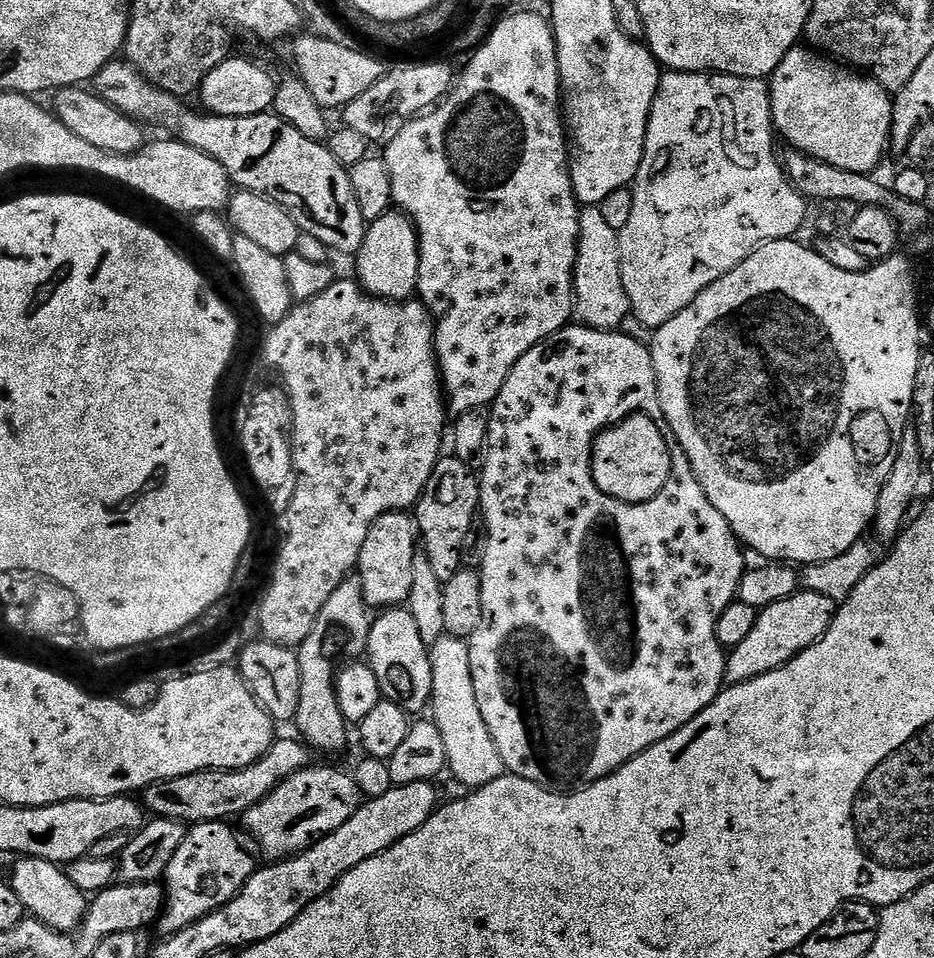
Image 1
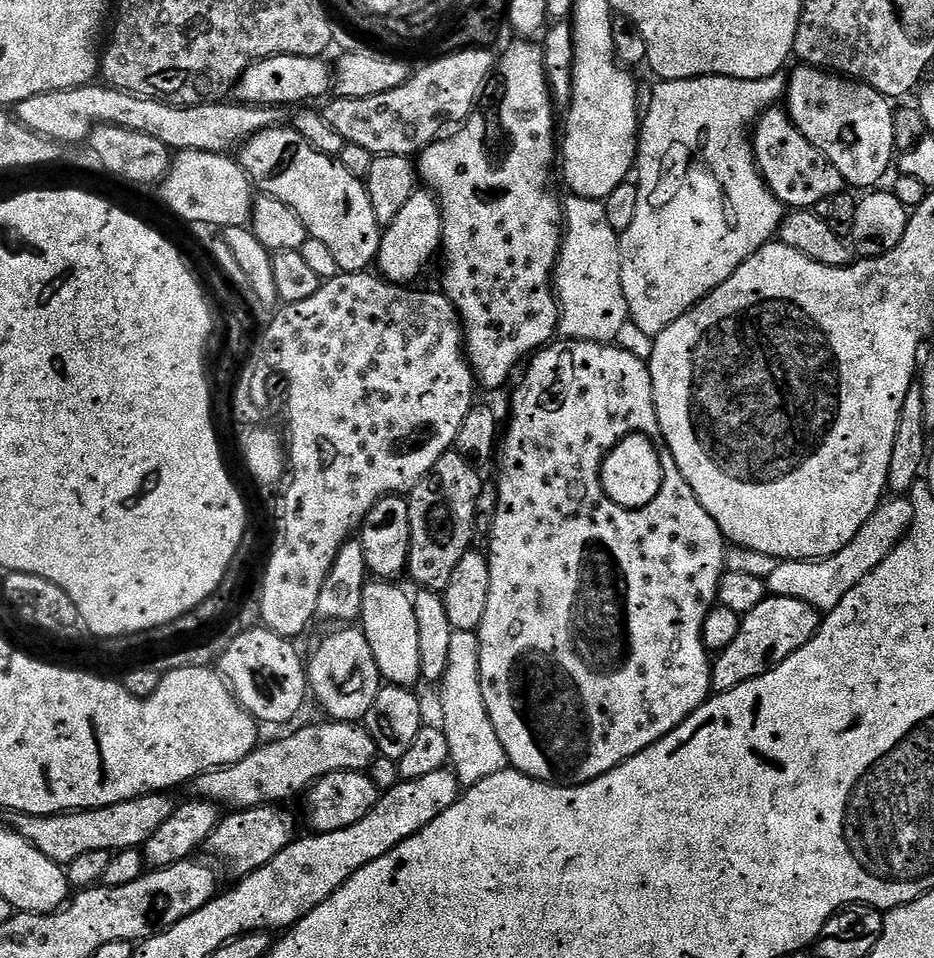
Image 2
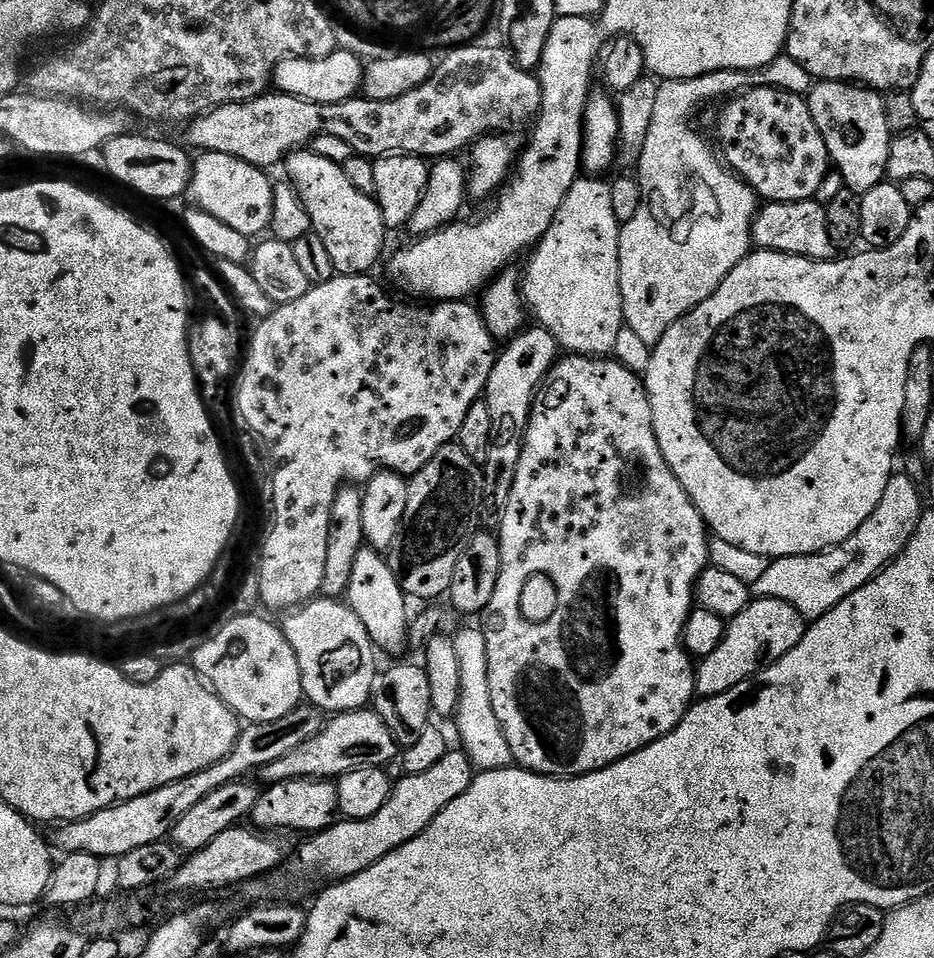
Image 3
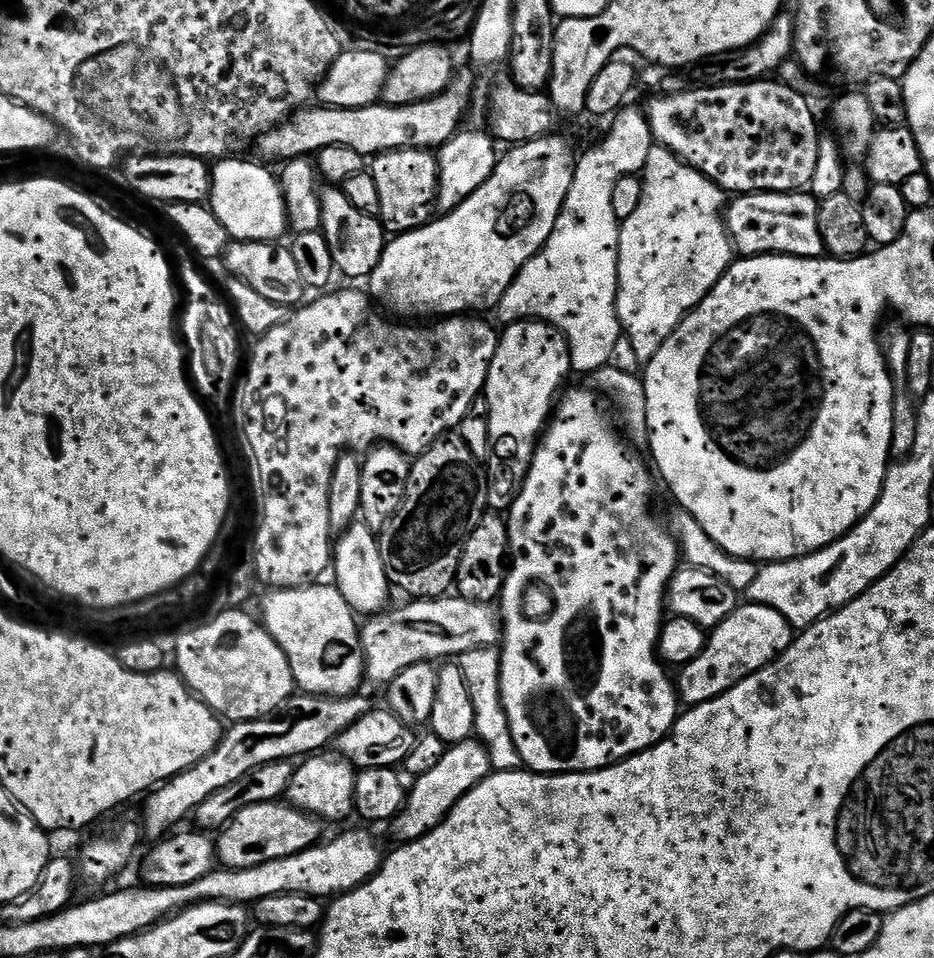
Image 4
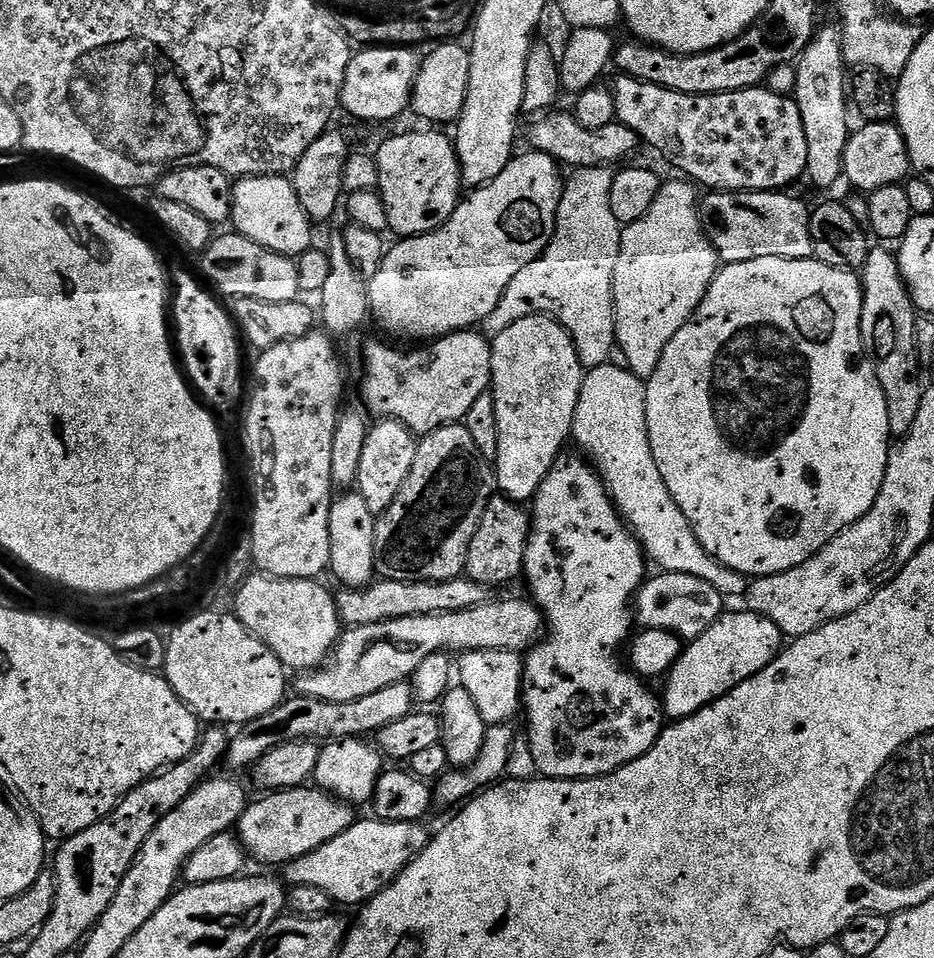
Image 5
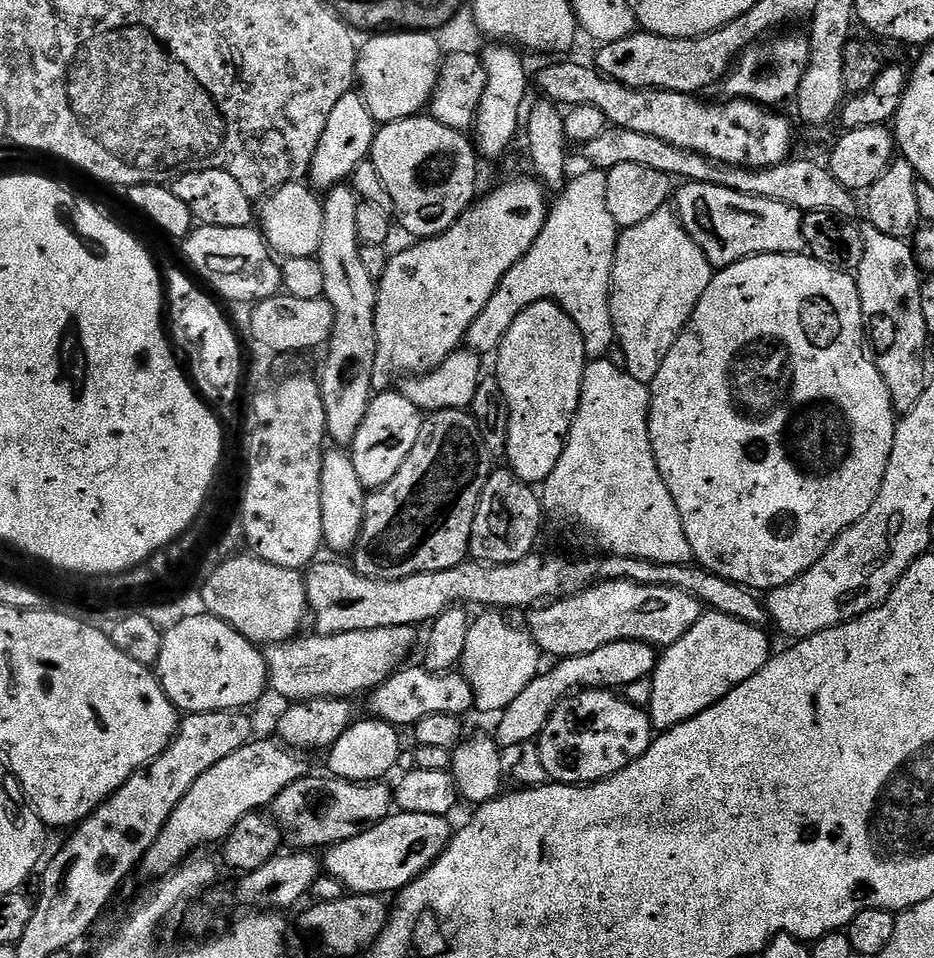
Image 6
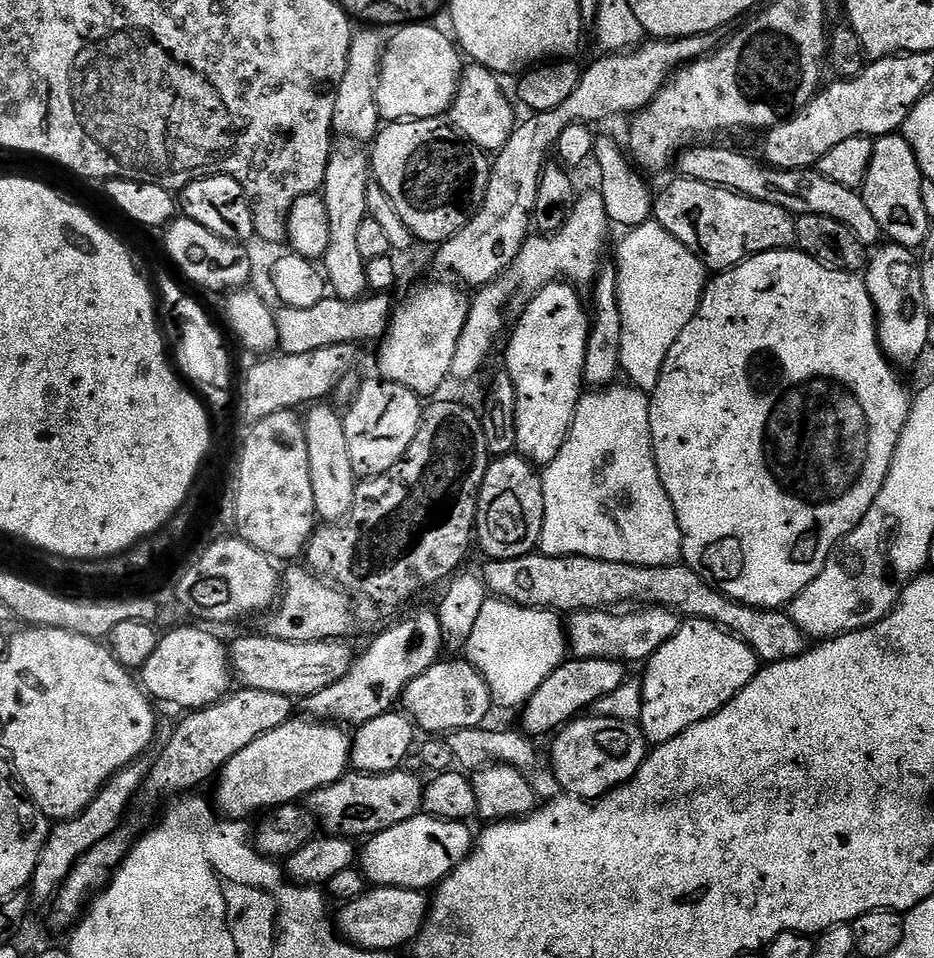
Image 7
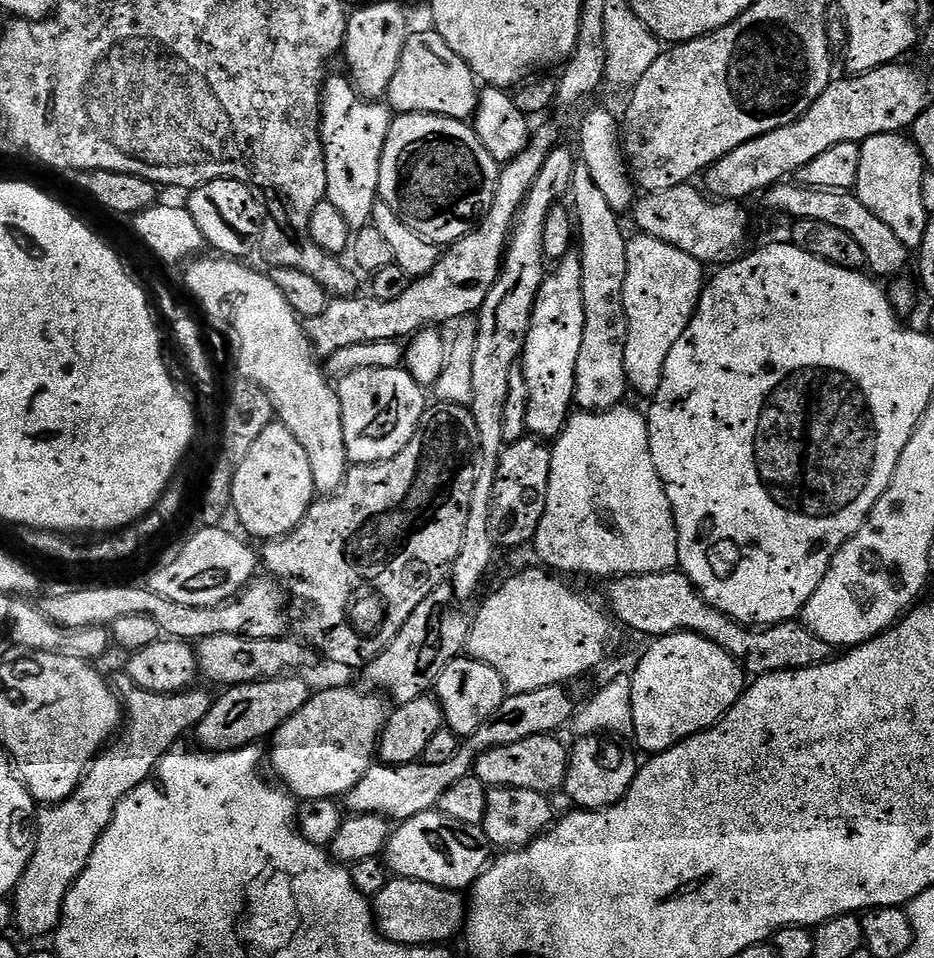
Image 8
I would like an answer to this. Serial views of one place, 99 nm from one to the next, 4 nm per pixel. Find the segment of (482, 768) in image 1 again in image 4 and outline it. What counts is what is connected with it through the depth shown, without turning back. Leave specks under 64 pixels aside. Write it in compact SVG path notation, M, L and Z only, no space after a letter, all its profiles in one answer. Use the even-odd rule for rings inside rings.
M495 647L475 648L464 652L458 658L462 674L466 674L466 686L470 686L470 702L474 702L476 711L475 739L481 740L492 754L492 767L497 772L514 772L521 767L518 746L514 744L514 734L510 732L510 722L506 710L502 706L502 690L500 689L500 653Z

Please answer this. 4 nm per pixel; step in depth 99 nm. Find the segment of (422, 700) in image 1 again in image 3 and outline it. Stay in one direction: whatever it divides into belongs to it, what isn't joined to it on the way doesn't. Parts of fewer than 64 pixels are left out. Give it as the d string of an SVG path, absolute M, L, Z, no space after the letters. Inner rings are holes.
M364 547L354 562L354 574L350 574L350 586L346 593L348 607L358 614L362 626L370 634L373 645L381 653L396 648L410 636L410 615L408 616L409 597L404 595L398 578L392 573L391 563L376 549Z

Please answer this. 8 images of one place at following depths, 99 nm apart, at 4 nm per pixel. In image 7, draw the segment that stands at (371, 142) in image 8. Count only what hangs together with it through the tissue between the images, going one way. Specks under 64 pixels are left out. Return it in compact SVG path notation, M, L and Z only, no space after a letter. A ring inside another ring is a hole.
M340 142L335 145L326 170L322 195L330 218L330 246L322 261L322 271L331 291L342 300L361 299L369 291L366 282L366 261L358 250L358 230L368 217L366 190L370 183L370 156L359 143Z

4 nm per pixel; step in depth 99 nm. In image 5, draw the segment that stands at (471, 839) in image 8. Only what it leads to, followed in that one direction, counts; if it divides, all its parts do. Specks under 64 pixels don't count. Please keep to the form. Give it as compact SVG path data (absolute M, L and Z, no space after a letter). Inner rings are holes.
M375 818L357 819L356 823L350 826L350 830L342 830L338 838L330 838L330 842L318 846L318 850L310 850L310 854L302 854L302 858L283 865L283 879L292 886L318 886L320 890L326 890L326 894L330 894L337 905L363 906L374 899L386 886L390 886L394 878L402 874L404 867L414 858L418 858L422 850L426 850L430 832L427 832L424 826L420 822L411 824L410 822L390 822Z

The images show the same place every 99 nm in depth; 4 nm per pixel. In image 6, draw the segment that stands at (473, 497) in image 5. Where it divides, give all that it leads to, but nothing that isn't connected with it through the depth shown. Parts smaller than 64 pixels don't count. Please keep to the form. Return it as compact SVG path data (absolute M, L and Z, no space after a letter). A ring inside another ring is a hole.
M447 408L446 410L438 410L425 415L424 425L418 434L418 442L414 442L414 450L410 450L406 462L402 462L402 470L398 470L398 474L394 474L394 478L390 478L390 482L386 482L386 486L367 493L368 501L364 511L364 525L360 531L360 537L355 549L350 556L351 563L356 571L361 572L364 576L373 576L379 580L401 580L410 574L426 574L438 570L450 570L454 566L464 563L470 556L468 547L470 546L470 534L474 526L474 514L478 510L482 490L486 486L492 471L494 471L493 457L488 455L486 446L482 442L482 434L478 430L478 422L472 417L471 411L462 408Z

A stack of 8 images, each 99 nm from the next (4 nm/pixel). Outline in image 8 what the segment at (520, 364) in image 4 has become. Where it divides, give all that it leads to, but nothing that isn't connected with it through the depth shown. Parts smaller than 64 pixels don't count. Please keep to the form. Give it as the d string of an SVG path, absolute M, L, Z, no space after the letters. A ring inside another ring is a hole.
M573 248L545 275L531 314L524 355L520 364L526 374L530 404L527 406L528 432L544 440L559 436L571 413L576 393L574 374L585 330L585 306L582 303L582 262L579 249Z

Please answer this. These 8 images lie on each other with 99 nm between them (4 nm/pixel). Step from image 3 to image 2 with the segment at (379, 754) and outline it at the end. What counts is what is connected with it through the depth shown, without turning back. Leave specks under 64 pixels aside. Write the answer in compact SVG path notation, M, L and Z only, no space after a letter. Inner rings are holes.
M327 722L328 724L308 724L281 740L272 740L261 743L246 758L242 758L237 764L230 764L227 768L214 768L211 772L202 772L196 777L194 787L195 795L206 799L212 804L223 806L228 810L241 808L261 808L264 804L283 805L284 800L291 796L307 793L316 781L326 774L335 772L359 772L367 769L372 759L377 759L378 753L374 738L370 738L368 729L356 722Z

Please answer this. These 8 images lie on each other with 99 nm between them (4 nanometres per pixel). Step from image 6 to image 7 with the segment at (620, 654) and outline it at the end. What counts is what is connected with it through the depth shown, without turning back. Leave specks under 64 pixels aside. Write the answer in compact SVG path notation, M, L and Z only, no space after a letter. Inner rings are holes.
M579 658L565 659L564 663L556 667L534 690L527 704L522 709L524 715L523 731L533 738L539 738L549 732L555 733L564 727L569 720L576 719L591 706L595 700L604 700L612 696L624 684L625 665L619 660L603 660L602 658L590 658L582 660Z

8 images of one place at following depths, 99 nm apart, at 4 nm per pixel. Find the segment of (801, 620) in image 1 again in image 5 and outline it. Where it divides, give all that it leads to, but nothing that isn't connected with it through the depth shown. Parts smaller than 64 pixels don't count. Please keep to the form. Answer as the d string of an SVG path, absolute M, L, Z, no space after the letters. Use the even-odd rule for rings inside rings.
M747 610L725 611L706 630L706 634L691 641L681 651L678 662L663 681L662 707L665 717L672 722L685 720L718 698L730 694L734 686L766 670L772 659L780 655L785 640L778 626L774 626L770 618L762 618L762 614Z

